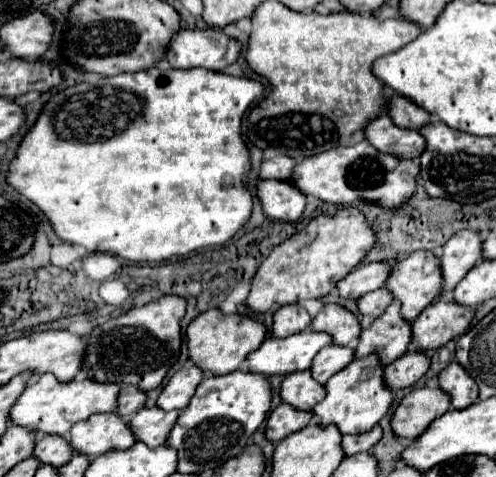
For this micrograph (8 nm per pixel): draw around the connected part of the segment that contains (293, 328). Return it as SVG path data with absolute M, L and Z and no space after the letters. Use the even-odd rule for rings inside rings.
M282 305L274 313L274 325L272 335L274 337L288 337L292 333L300 333L308 329L312 323L312 317L302 305Z

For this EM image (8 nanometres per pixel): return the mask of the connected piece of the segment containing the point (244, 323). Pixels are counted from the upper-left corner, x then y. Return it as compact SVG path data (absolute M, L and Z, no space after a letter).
M212 307L204 313L200 313L186 329L186 341L190 359L204 371L210 371L214 375L228 375L246 361L248 353L252 349L258 349L262 341L266 339L266 325L258 319L244 317L240 313L224 313L220 307Z

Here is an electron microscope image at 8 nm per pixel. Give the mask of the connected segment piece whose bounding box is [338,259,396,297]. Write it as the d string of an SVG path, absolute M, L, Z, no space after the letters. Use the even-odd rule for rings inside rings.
M396 259L360 265L360 269L354 269L352 273L348 273L348 277L344 277L338 283L340 295L342 297L362 297L364 293L384 287L384 281L388 273L392 271L392 265L396 265Z

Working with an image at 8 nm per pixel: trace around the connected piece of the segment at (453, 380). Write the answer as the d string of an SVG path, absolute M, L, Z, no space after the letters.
M452 361L446 369L442 369L438 377L440 387L450 395L454 409L464 409L478 401L476 381L472 381L468 371L458 361Z

